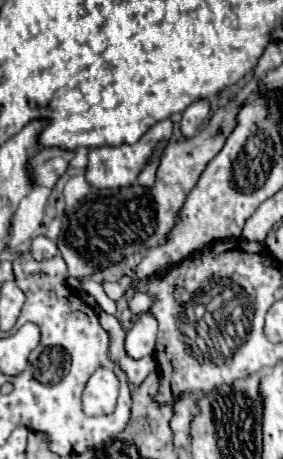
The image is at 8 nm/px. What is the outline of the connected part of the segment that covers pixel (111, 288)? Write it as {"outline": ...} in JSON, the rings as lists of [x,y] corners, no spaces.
{"outline":[[[125,276],[125,278],[121,278],[121,282],[115,282],[115,284],[103,282],[103,288],[105,288],[105,292],[107,292],[109,298],[117,300],[117,298],[121,298],[121,296],[131,288],[131,278]]]}

